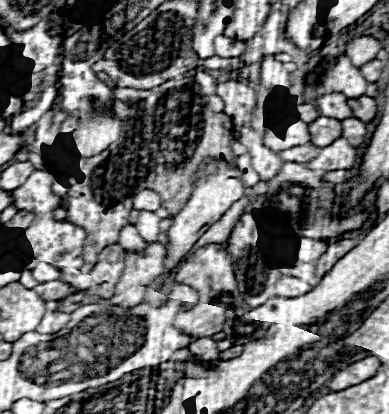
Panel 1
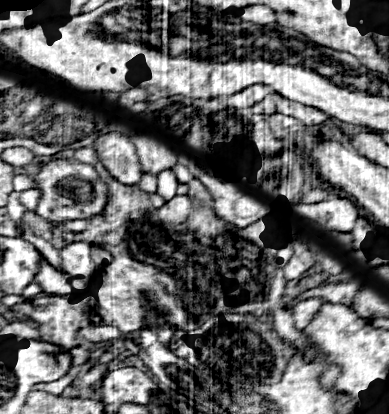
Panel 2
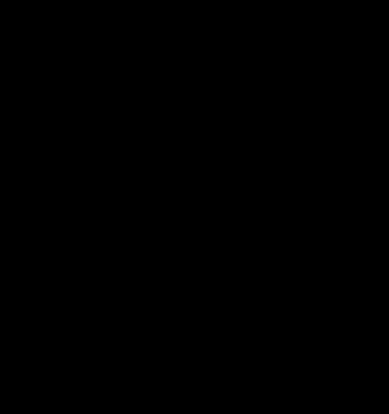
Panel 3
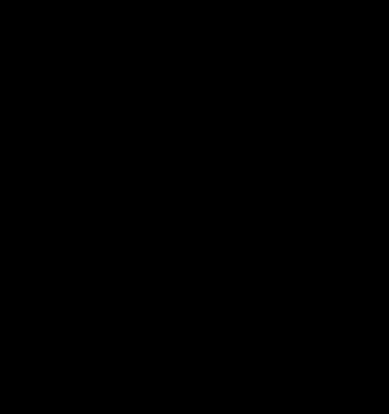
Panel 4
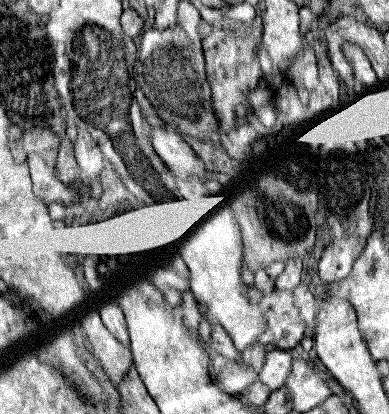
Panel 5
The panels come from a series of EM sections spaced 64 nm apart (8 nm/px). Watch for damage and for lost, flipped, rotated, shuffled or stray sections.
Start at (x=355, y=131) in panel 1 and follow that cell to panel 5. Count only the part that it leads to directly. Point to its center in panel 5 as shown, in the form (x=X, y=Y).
(x=259, y=394)

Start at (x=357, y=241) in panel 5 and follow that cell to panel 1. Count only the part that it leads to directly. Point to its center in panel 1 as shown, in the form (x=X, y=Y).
(x=225, y=46)

